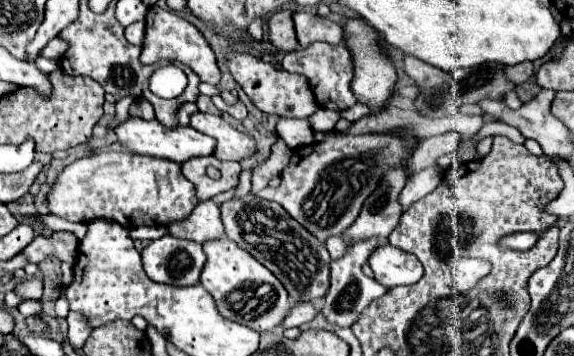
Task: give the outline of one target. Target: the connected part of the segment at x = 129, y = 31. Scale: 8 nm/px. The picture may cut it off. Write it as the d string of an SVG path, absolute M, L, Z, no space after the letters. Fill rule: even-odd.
M135 22L131 26L125 28L125 38L135 44L135 46L141 46L143 44L143 32L145 32L145 24L143 22Z

